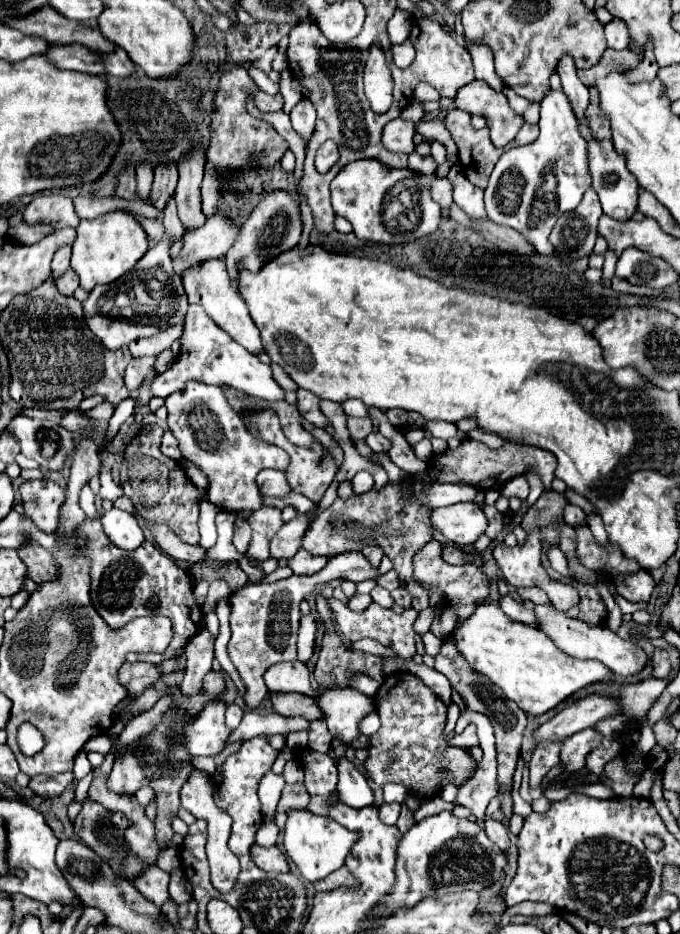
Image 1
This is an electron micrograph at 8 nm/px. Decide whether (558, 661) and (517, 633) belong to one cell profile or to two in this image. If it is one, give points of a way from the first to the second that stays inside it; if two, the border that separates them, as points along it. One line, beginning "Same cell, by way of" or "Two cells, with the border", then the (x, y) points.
Same cell, by way of (537, 663)

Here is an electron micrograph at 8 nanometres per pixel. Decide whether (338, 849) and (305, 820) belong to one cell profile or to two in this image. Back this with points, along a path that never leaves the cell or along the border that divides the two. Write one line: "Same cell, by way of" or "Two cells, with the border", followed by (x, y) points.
Same cell, by way of (320, 836)

